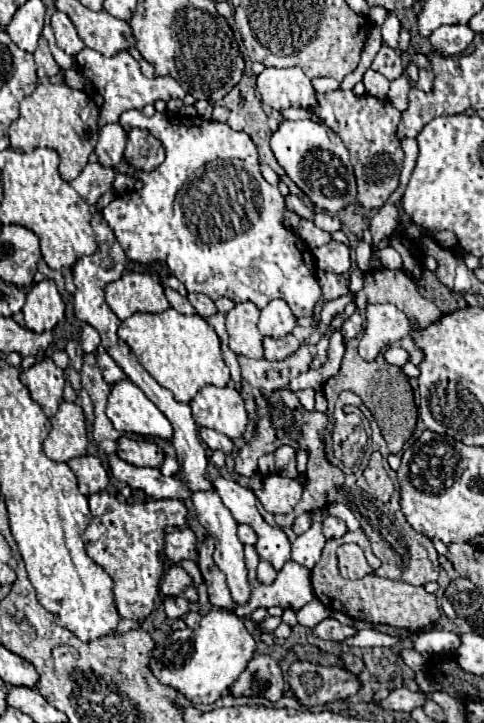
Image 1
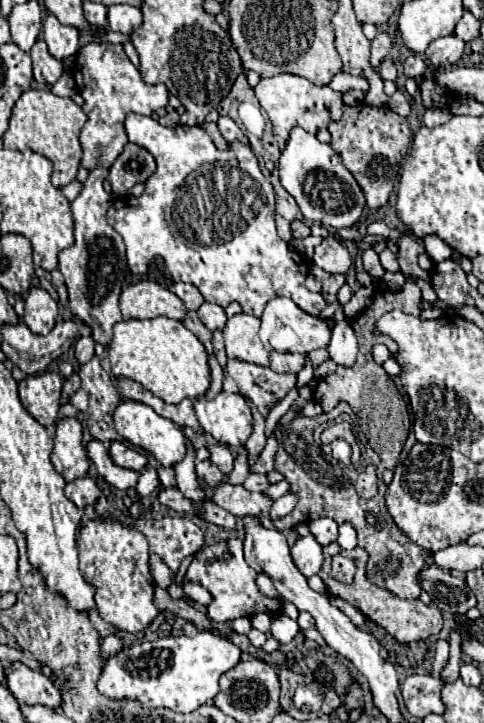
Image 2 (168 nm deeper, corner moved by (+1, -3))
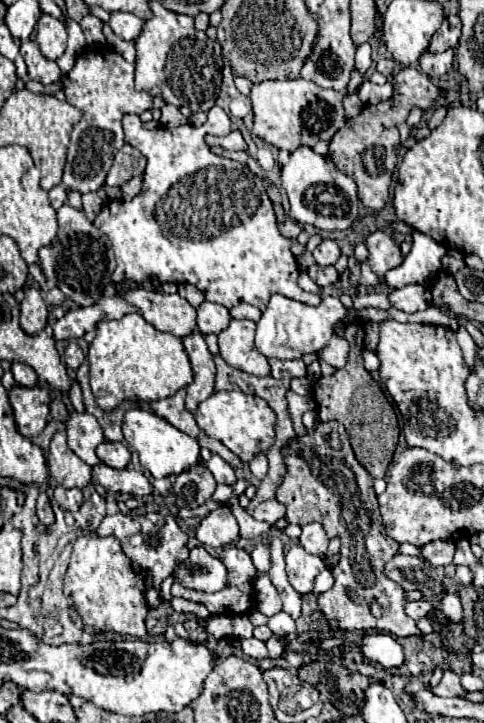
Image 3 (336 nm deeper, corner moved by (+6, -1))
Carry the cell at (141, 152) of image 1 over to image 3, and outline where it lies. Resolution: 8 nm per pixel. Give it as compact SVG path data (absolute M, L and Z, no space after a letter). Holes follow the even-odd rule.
M124 145L114 155L114 163L112 163L112 169L108 171L106 185L122 187L132 177L142 177L144 167L146 167L146 157L138 149L130 147L130 145Z

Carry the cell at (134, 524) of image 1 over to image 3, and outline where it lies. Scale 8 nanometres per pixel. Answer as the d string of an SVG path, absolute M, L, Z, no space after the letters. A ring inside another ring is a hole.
M88 531L76 539L66 573L66 595L74 599L78 615L86 625L104 633L112 629L120 635L144 637L144 619L148 613L144 593L144 579L134 571L132 561L126 557L120 541L114 535L100 537L96 531Z

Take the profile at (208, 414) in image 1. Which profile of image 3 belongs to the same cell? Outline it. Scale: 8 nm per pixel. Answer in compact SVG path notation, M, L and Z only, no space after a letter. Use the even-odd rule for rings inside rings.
M214 391L198 405L194 417L206 435L222 441L244 463L248 463L258 451L266 451L274 441L274 411L266 405L264 399L244 395L242 391Z

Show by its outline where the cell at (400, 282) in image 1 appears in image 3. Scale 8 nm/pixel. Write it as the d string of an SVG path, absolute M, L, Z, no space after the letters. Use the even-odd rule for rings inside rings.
M348 323L344 329L344 337L350 341L350 355L346 367L334 371L330 377L320 377L314 385L314 401L318 405L320 421L338 419L344 423L356 459L368 469L372 477L384 477L394 449L398 445L398 417L388 401L382 387L372 379L372 375L362 365L362 351L364 351L364 323Z

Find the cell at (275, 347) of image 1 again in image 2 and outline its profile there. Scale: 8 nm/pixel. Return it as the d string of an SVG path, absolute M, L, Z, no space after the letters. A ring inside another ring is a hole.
M271 351L271 369L277 373L299 373L305 365L305 357L299 353L277 353Z

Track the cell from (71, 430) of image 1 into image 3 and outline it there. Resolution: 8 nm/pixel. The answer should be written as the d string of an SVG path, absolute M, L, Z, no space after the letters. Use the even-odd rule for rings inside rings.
M58 431L52 437L46 459L48 459L50 477L66 489L70 489L70 487L82 489L92 479L92 467L82 463L82 459L78 459L78 455L74 455L74 451L70 451L70 447L66 443L66 431Z

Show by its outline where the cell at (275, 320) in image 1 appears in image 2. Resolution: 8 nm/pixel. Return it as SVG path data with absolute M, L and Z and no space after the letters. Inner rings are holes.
M275 297L267 303L263 315L261 315L261 329L259 339L263 341L267 351L279 351L279 353L311 353L313 349L323 349L331 341L331 325L329 319L313 317L299 309L291 299L287 297Z

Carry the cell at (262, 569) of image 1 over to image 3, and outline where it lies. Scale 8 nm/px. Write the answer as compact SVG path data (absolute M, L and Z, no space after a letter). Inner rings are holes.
M260 575L254 583L254 589L256 589L256 603L260 613L264 613L266 617L272 617L282 611L282 599L268 575Z

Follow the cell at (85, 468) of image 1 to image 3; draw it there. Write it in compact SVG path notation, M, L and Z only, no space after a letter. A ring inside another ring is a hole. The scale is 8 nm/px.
M58 485L54 489L54 501L60 505L60 509L64 511L76 511L82 505L82 491L80 489L66 489L62 485Z

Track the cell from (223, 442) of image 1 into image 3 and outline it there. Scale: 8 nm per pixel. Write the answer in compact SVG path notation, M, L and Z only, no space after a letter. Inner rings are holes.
M214 453L214 455L210 457L210 461L206 463L206 467L212 471L212 475L214 475L214 479L216 479L218 483L230 483L230 485L236 483L236 475L234 475L232 465L226 463L220 455Z

